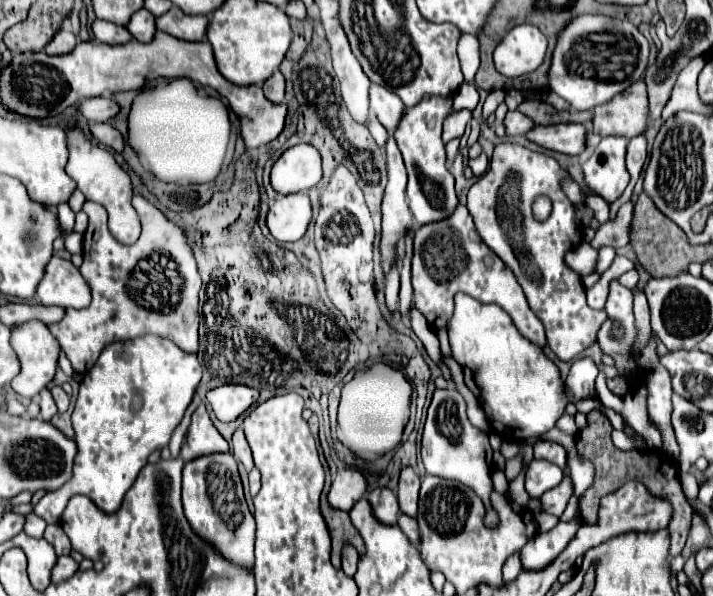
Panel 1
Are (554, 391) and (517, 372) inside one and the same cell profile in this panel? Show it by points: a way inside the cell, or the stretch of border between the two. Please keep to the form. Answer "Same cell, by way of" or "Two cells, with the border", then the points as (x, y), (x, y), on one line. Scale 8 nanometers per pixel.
Same cell, by way of (534, 386)

